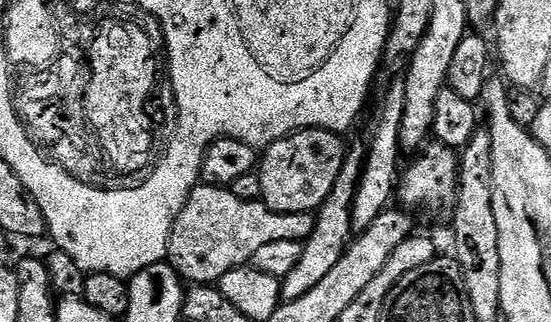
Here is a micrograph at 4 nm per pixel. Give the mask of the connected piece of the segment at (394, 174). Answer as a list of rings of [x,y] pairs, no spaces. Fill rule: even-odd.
[[[393,79],[385,87],[385,100],[381,103],[381,116],[377,119],[377,128],[373,131],[373,140],[367,143],[365,152],[365,167],[361,170],[361,179],[357,183],[357,192],[353,198],[353,230],[364,233],[394,202],[395,192],[399,182],[399,168],[402,166],[401,158],[401,126],[403,113],[407,105],[406,80]]]

